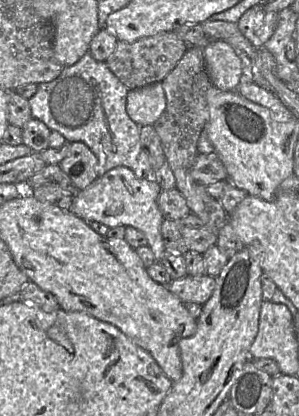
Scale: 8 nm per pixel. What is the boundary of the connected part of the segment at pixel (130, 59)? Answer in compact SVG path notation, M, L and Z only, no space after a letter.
M175 31L144 37L134 42L119 41L105 61L112 73L129 89L138 89L161 82L180 61L187 46Z

